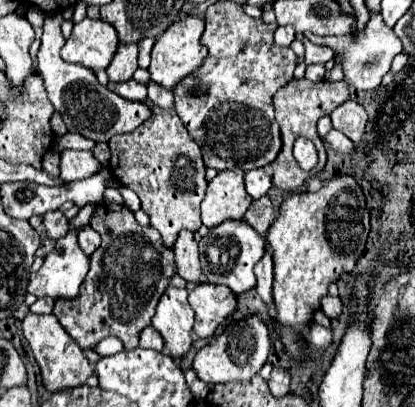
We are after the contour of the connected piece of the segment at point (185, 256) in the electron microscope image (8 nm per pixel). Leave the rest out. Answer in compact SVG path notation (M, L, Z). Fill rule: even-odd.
M181 231L175 245L175 263L177 263L177 273L185 281L199 281L201 279L201 265L199 265L199 247L193 239L191 231Z

